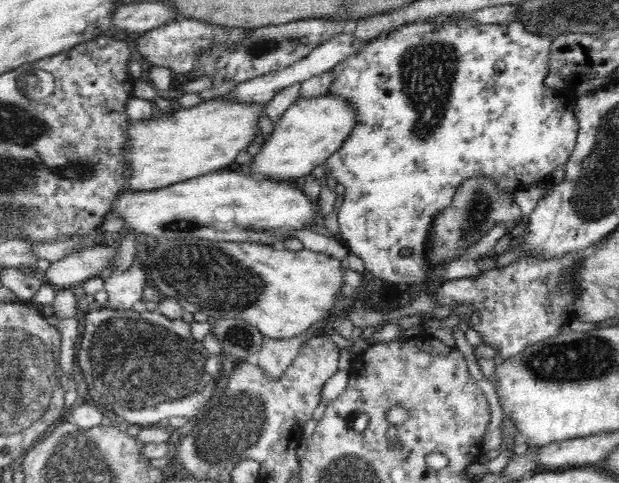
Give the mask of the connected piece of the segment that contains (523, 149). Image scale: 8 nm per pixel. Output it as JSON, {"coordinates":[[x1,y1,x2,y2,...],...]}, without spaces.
{"coordinates":[[459,17,456,21,449,21,444,25,429,23,429,21,415,21,391,31,384,37,380,35,370,39,359,52,341,60,330,70,334,76,334,81,330,84,325,95,333,94,335,97,341,97,353,109,357,126,353,128,349,138,343,142,343,146,331,154,328,160,325,160,320,170,327,179,331,176,337,183,343,184,345,188,346,196,338,212,342,241,350,249,350,252,354,252,364,260,364,267,370,271,373,278,385,279,389,282,395,282,397,285,425,282,437,284,437,282,458,278,476,277,483,271,477,267,475,262,481,256,493,253,495,244,509,233,509,224,499,223,495,225,491,232,487,232,481,240,471,244,471,248,462,255,443,261,438,265,429,263,427,255,425,255,425,251,428,250,428,237,432,232,431,228,433,228,435,218,453,204,453,198,455,198,457,190,461,188,461,184,474,177,485,175,485,177,495,181,494,183,500,188,500,192,514,194,515,191,523,189,531,183,546,184,552,182,553,170,567,164,570,152,573,152,575,144,577,144,577,136,579,136,579,123,575,119,575,108,573,108,577,98,574,95,565,95,560,90,543,85,543,80,548,75,550,46,554,38,555,36,531,34,525,30,525,26,516,20,506,25,475,23,475,21,463,19,463,17]]}

